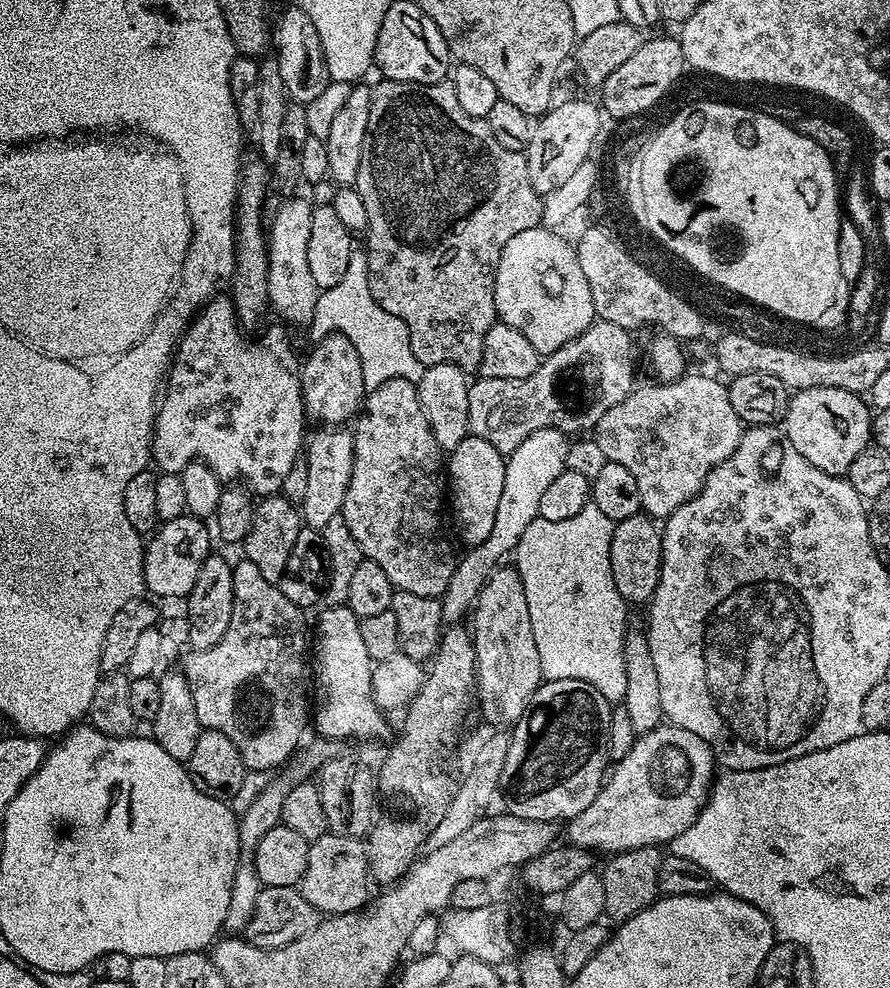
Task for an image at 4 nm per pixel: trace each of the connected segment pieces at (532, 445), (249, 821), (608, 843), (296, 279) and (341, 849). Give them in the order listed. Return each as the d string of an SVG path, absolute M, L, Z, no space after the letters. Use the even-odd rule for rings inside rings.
M543 427L530 434L517 450L509 453L505 461L506 477L503 478L502 495L498 498L493 529L486 542L469 547L466 550L468 552L461 555L454 574L451 575L450 585L440 598L445 625L454 626L463 621L460 619L475 605L488 576L503 561L501 559L504 556L509 557L515 551L526 527L538 518L540 498L556 477L567 469L569 443L569 437L564 432Z
M306 748L293 756L287 764L283 765L282 771L279 773L281 776L277 780L275 778L269 779L268 784L254 798L248 809L239 813L240 857L238 858L238 870L234 870L234 886L230 890L230 906L226 910L226 918L224 919L223 931L225 933L243 933L244 927L250 922L250 914L254 914L254 906L258 902L258 894L262 887L258 878L258 870L254 866L258 842L262 842L263 836L266 835L266 830L274 830L274 826L280 823L282 802L286 799L286 794L290 794L290 790L295 784L305 783L319 769L322 763L322 755L320 756L318 749Z
M661 722L654 730L637 735L634 746L630 746L630 754L615 761L614 767L607 773L594 802L586 806L582 814L567 821L567 843L576 848L587 848L596 854L615 854L626 852L630 848L667 845L700 816L700 811L708 803L708 794L712 791L717 768L710 746L702 738L698 738L698 734L690 734L690 730L682 730L676 724Z
M307 199L288 200L276 213L271 213L268 233L268 303L271 311L277 312L283 323L311 325L314 306L321 288L310 274L310 218L313 205Z
M333 832L311 841L306 858L306 874L302 874L298 891L317 912L328 916L344 916L347 912L359 912L369 903L368 849L363 839L355 836L339 836Z

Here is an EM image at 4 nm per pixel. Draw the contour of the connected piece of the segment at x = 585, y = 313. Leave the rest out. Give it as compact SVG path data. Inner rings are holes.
M543 226L514 234L514 238L506 242L502 258L498 258L494 282L494 302L499 323L514 326L514 330L519 330L534 345L534 350L542 354L557 352L559 348L566 346L566 342L582 335L597 319L594 298L590 298L586 274L582 274L582 266L578 266L576 249L571 243L567 244L560 235L559 231Z

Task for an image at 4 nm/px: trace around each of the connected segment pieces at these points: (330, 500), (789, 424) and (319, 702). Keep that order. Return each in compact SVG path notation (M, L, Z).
M320 426L306 440L307 489L303 501L298 504L305 525L323 530L330 518L344 510L346 486L350 486L350 474L354 468L354 438L344 426Z
M801 388L791 393L782 427L790 442L794 442L794 450L810 466L818 466L818 470L826 470L831 476L844 476L854 458L872 440L873 419L863 395L841 388Z
M346 606L321 607L316 620L316 684L314 680L314 728L328 740L357 736L368 740L380 732L385 713L372 702L374 661L362 646L358 618Z

